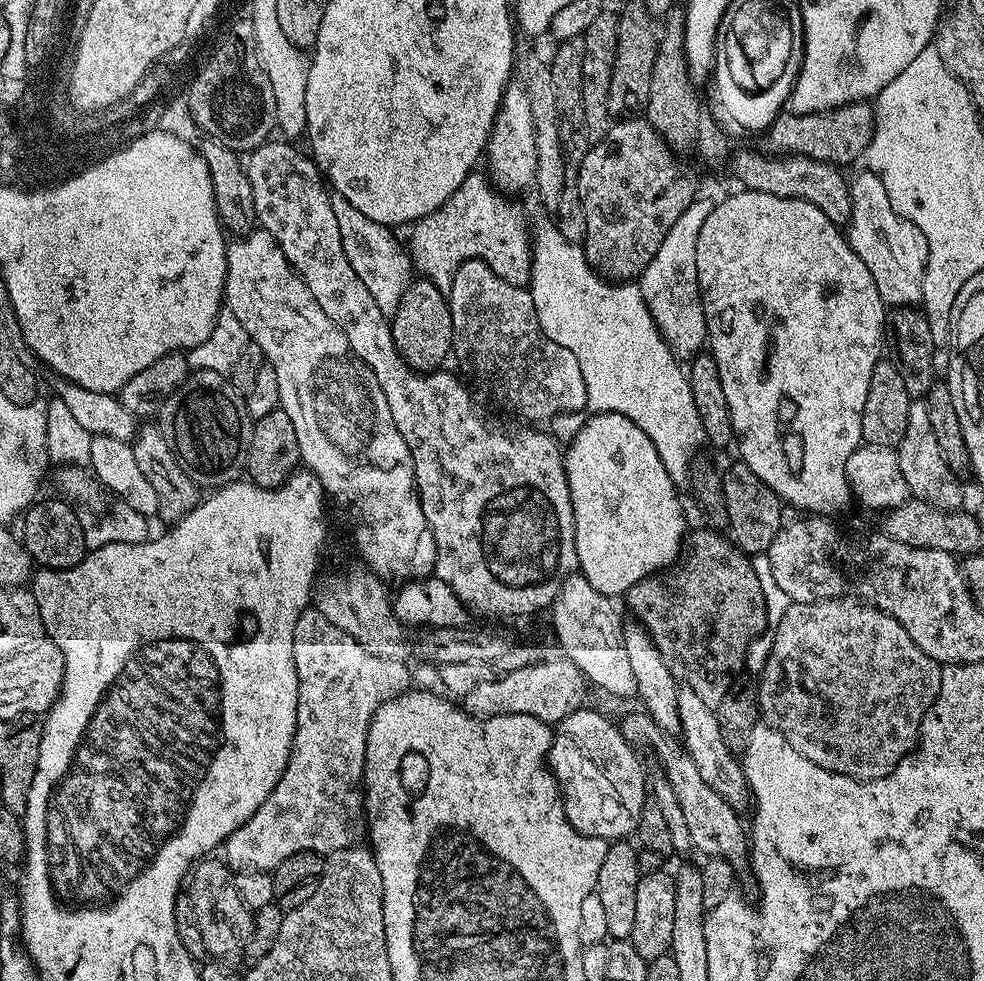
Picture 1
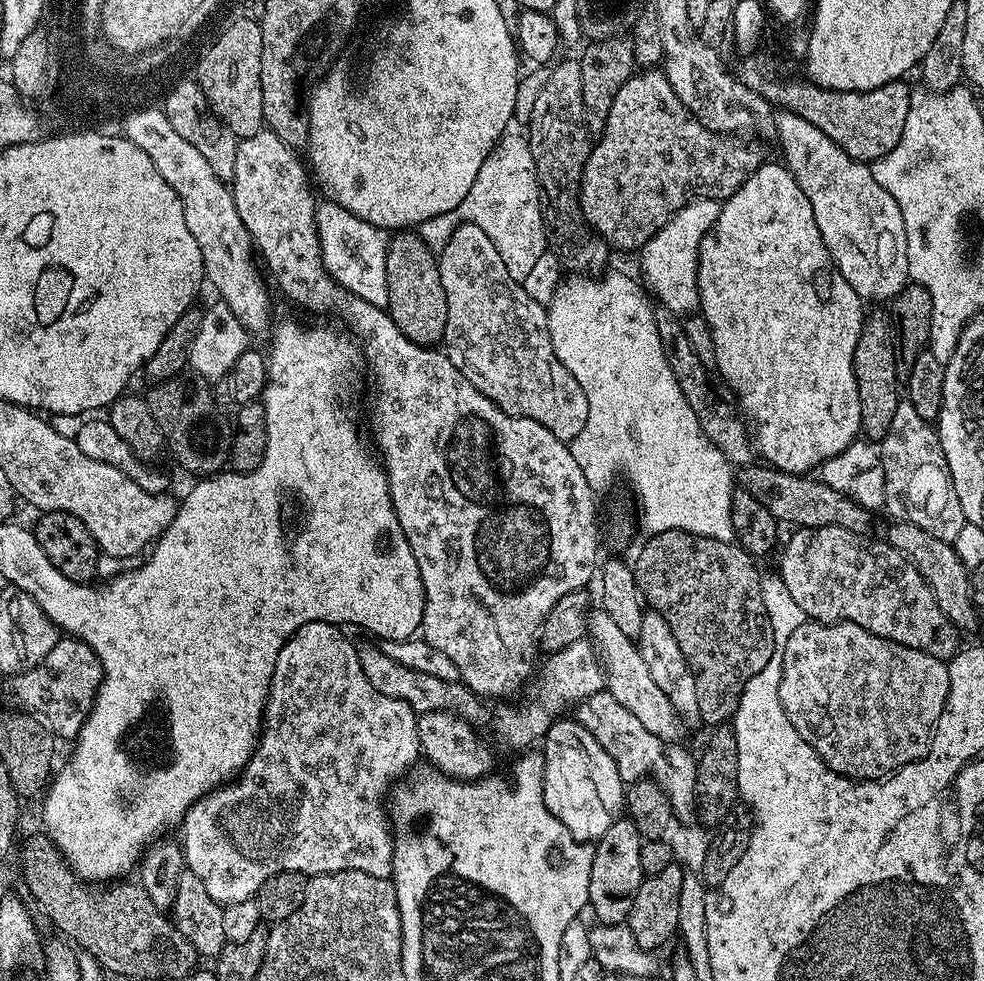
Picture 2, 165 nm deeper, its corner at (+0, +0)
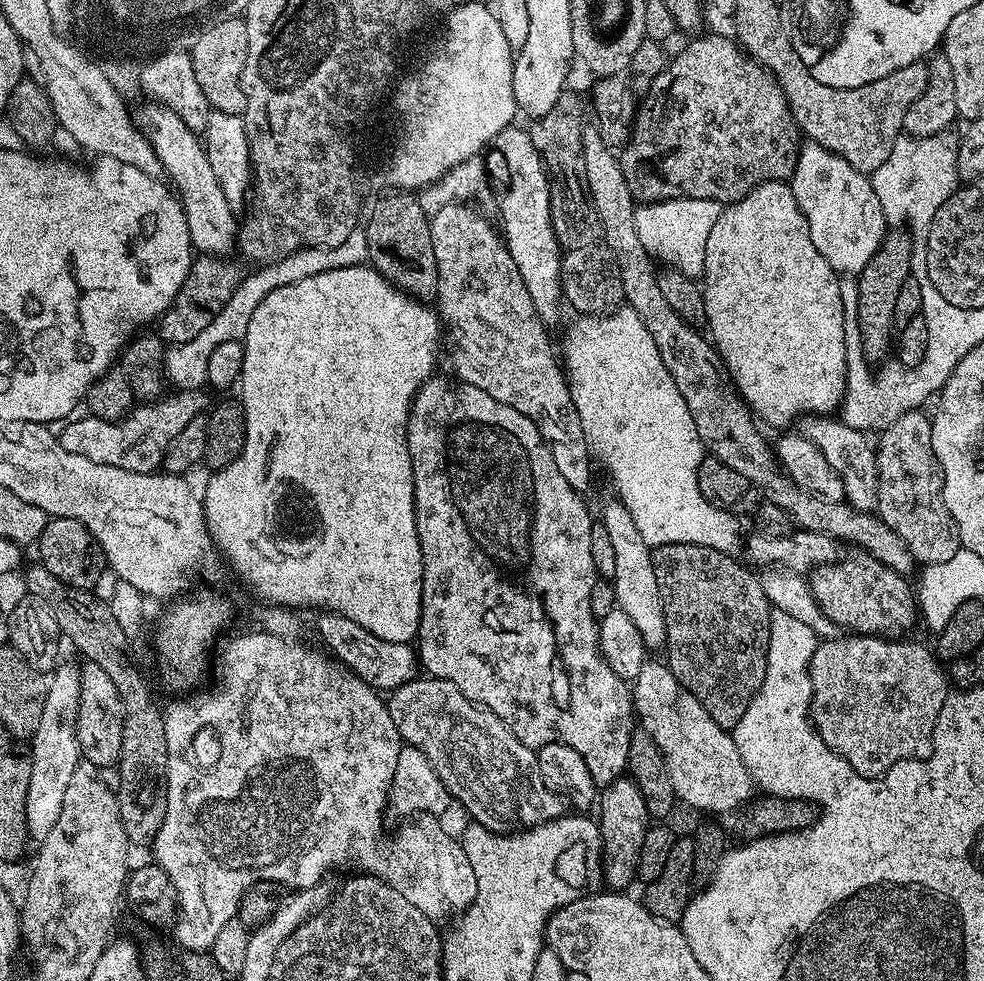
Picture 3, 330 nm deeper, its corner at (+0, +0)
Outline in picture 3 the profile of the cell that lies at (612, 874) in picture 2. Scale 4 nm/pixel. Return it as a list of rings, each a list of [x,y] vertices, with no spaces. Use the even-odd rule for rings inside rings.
[[[622,775],[614,782],[603,785],[598,792],[598,823],[600,837],[604,843],[602,853],[602,880],[609,889],[624,890],[631,880],[637,879],[638,850],[642,850],[642,838],[650,827],[650,817],[646,810],[646,798],[638,790],[636,781]]]

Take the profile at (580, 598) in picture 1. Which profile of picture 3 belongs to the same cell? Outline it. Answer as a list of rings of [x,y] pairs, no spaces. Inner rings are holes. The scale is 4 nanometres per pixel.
[[[645,659],[630,687],[639,725],[658,742],[681,805],[689,804],[700,812],[732,812],[735,808],[743,809],[753,799],[752,775],[742,762],[742,754],[738,754],[731,731],[718,726],[706,714],[702,702],[681,686],[667,663]]]

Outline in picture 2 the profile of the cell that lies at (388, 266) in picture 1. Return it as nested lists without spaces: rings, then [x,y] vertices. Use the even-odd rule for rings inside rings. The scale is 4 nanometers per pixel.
[[[348,216],[345,221],[344,228],[328,228],[320,232],[320,253],[328,275],[358,298],[387,309],[386,254],[389,233],[383,228],[373,228],[357,216]]]

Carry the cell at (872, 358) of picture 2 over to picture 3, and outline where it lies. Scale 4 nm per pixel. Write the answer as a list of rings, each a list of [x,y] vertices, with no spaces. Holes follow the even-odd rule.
[[[889,230],[884,233],[882,246],[874,254],[874,258],[870,258],[870,262],[866,262],[866,266],[858,273],[858,330],[861,331],[862,350],[869,361],[882,359],[884,351],[893,347],[896,328],[894,302],[898,302],[898,290],[902,290],[902,282],[911,277],[913,251],[911,232]]]

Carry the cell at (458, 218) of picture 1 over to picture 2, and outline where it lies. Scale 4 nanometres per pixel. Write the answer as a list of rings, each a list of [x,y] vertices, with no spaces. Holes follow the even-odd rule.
[[[505,133],[482,162],[482,167],[462,202],[454,210],[417,225],[416,231],[427,246],[438,254],[445,248],[458,225],[463,223],[478,226],[490,238],[501,255],[510,278],[520,283],[529,275],[537,259],[548,250],[544,219],[541,216],[536,163],[530,153],[528,141],[521,133]]]

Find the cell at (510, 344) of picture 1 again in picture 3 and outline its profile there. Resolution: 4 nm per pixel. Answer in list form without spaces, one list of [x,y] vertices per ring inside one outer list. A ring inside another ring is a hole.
[[[464,202],[452,203],[443,206],[438,214],[430,218],[434,258],[438,262],[438,315],[446,329],[446,348],[452,351],[455,375],[470,386],[478,386],[478,390],[486,390],[490,398],[498,398],[498,402],[514,406],[518,414],[526,414],[526,418],[538,426],[542,438],[548,442],[562,478],[570,482],[574,491],[587,493],[594,462],[590,457],[588,439],[582,430],[578,410],[572,401],[572,390],[566,374],[559,364],[557,353],[556,356],[552,353],[552,344],[548,341],[549,329],[534,310],[534,302],[530,302],[530,292],[522,282],[522,274],[518,274],[518,266],[514,266],[508,245],[493,221],[491,224],[482,213],[467,207],[470,206]]]

